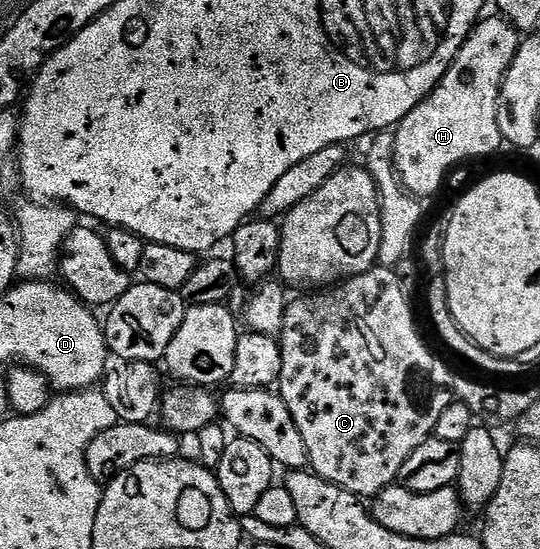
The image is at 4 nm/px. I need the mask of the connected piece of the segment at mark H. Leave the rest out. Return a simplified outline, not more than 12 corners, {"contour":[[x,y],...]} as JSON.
{"contour":[[481,17],[395,127],[421,200],[451,166],[502,146],[498,96],[522,38]]}

